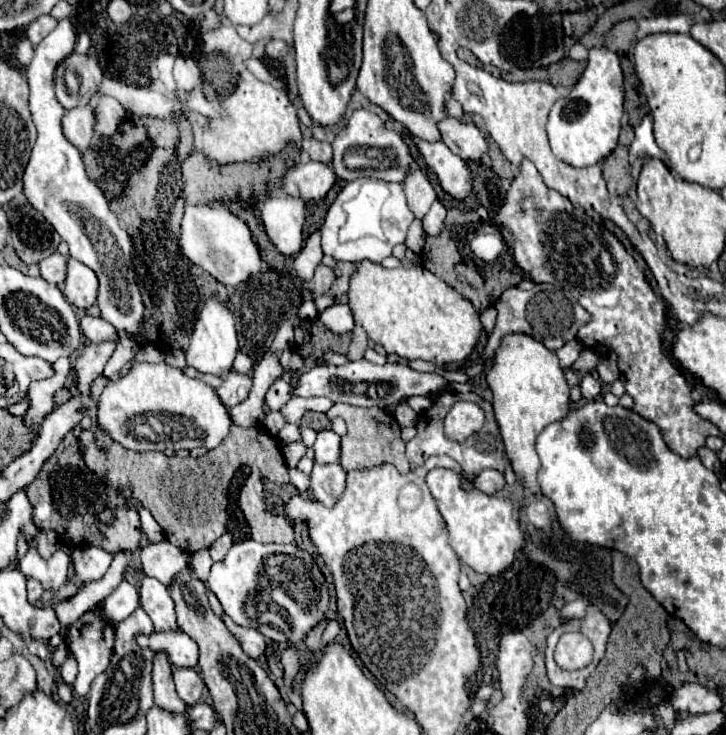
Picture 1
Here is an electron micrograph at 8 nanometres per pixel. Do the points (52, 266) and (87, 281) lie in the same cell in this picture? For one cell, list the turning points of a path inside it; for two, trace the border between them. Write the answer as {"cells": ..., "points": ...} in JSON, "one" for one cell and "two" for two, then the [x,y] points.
{"cells":"two","points":[[62,286],[66,279],[67,263],[69,257]]}

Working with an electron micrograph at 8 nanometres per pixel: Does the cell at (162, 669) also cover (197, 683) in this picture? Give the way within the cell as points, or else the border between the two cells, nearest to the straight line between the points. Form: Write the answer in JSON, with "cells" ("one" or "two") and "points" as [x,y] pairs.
{"cells":"two","points":[[173,668],[172,678],[178,696],[181,697],[181,699],[187,705],[190,706]]}

